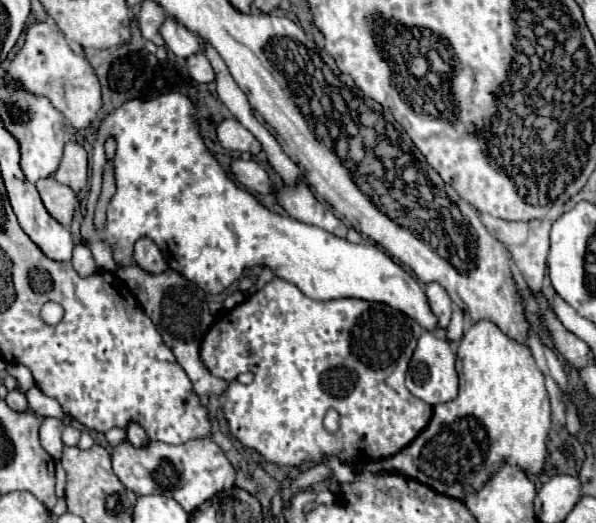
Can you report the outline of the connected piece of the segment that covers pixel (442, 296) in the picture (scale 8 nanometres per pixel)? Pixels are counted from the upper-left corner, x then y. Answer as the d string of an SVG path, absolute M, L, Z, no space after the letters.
M436 282L426 286L426 298L430 304L430 310L434 312L434 316L438 318L438 328L446 330L450 316L452 316L452 300L446 294L446 290L442 286L438 286Z

